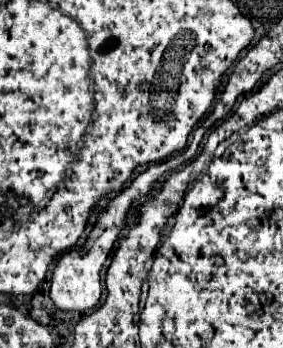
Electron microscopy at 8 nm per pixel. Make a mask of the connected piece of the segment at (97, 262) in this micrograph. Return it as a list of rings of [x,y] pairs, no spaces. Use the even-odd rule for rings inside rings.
[[[211,115],[207,121],[194,130],[193,140],[189,144],[192,148],[190,148],[188,156],[186,156],[186,154],[180,154],[178,158],[170,158],[170,160],[166,160],[164,164],[152,166],[152,168],[148,168],[146,172],[138,174],[138,178],[134,178],[134,182],[132,182],[124,192],[120,192],[114,200],[108,202],[106,210],[98,216],[98,220],[96,220],[96,224],[94,224],[90,236],[86,238],[84,246],[82,246],[78,252],[74,252],[74,250],[66,252],[66,254],[58,260],[58,264],[56,264],[56,268],[54,268],[54,276],[52,276],[52,286],[50,286],[50,298],[52,298],[52,302],[56,304],[58,310],[62,310],[62,312],[90,312],[90,310],[96,308],[96,304],[98,304],[98,300],[100,300],[100,294],[102,294],[100,270],[102,270],[102,266],[104,266],[108,254],[110,254],[112,248],[114,248],[114,242],[118,240],[120,232],[122,232],[124,226],[126,226],[126,216],[128,216],[128,212],[130,212],[130,206],[134,204],[134,200],[138,200],[138,198],[142,198],[142,196],[148,196],[148,194],[152,192],[156,180],[158,180],[162,174],[166,174],[168,170],[178,168],[180,164],[188,162],[186,158],[194,158],[194,154],[196,156],[196,150],[194,150],[194,148],[199,148],[204,134],[206,134],[216,121],[214,120],[215,118],[216,117],[213,118],[213,115]]]

